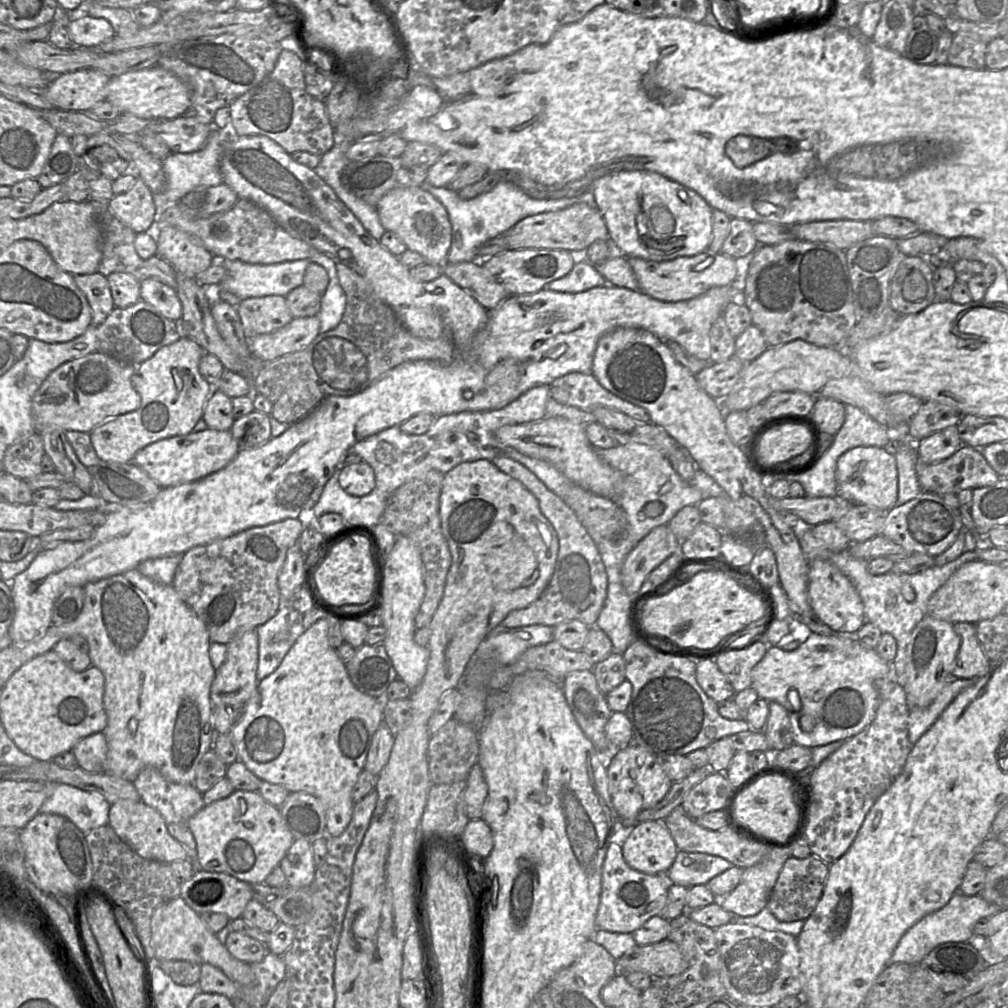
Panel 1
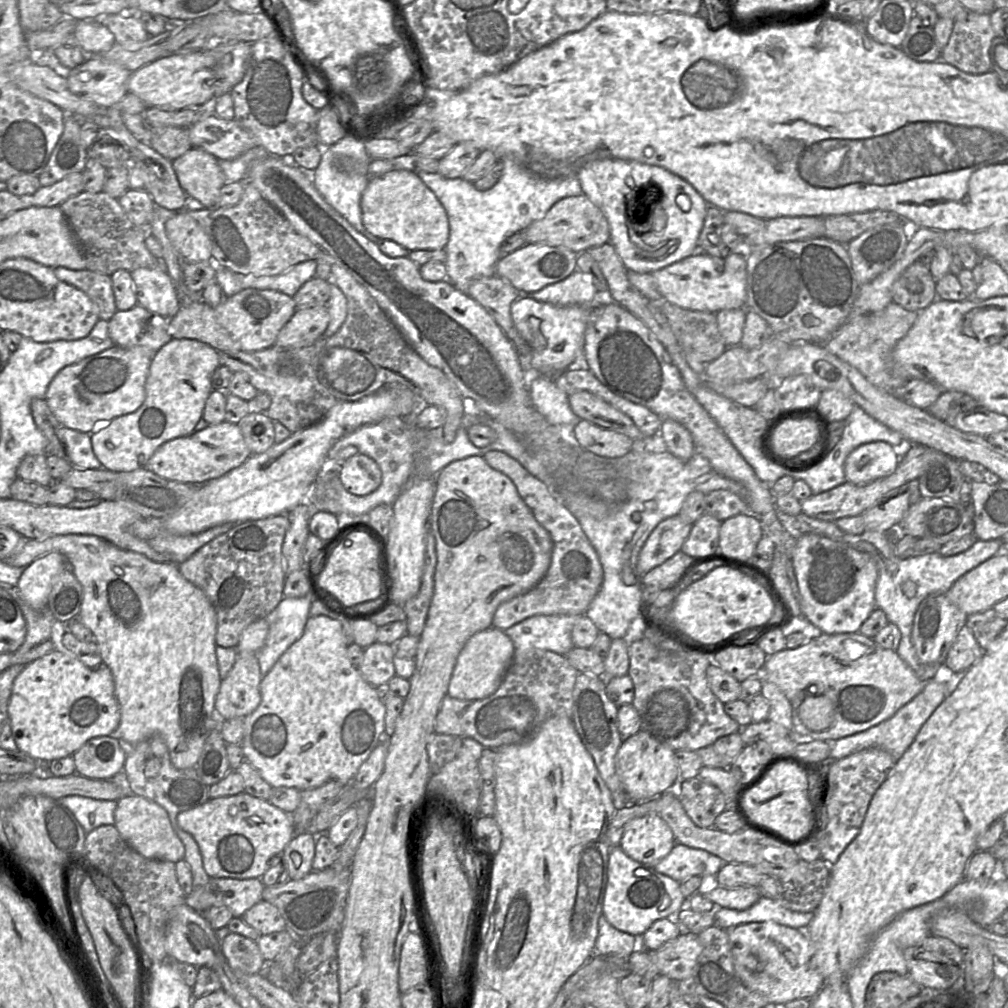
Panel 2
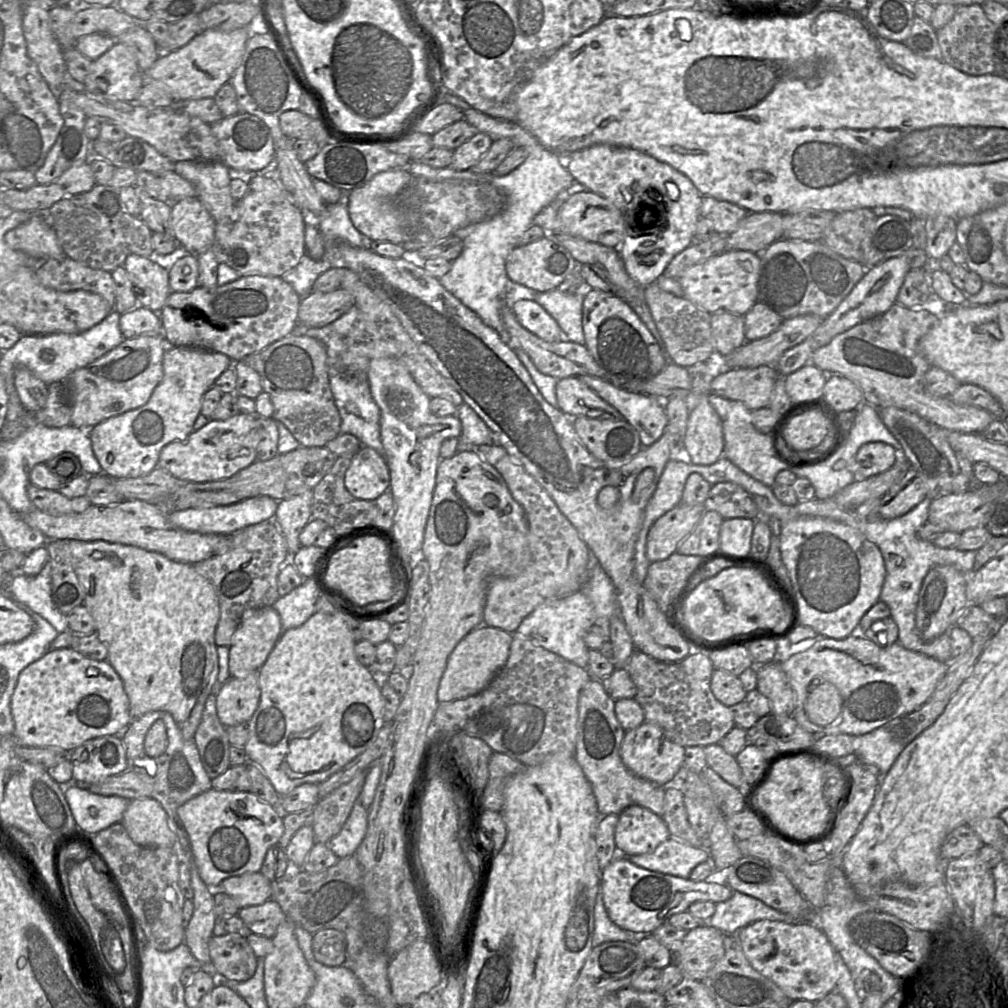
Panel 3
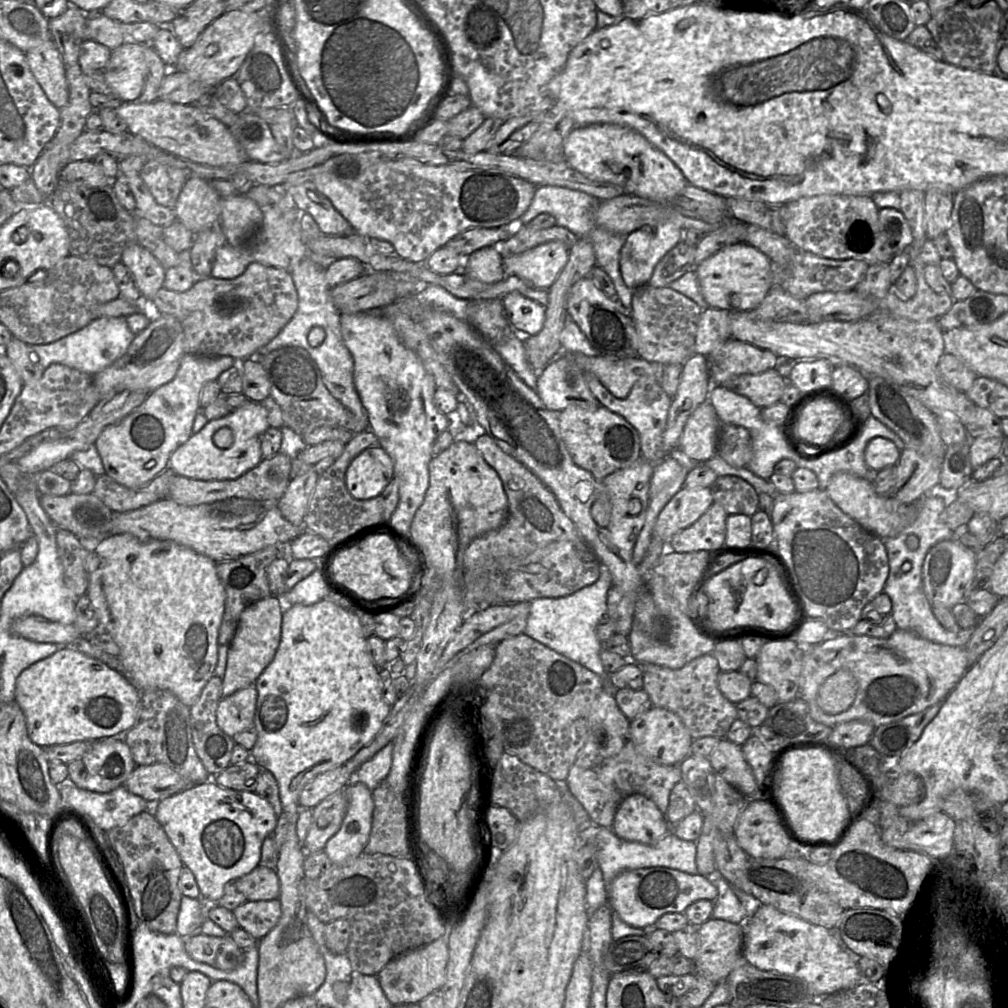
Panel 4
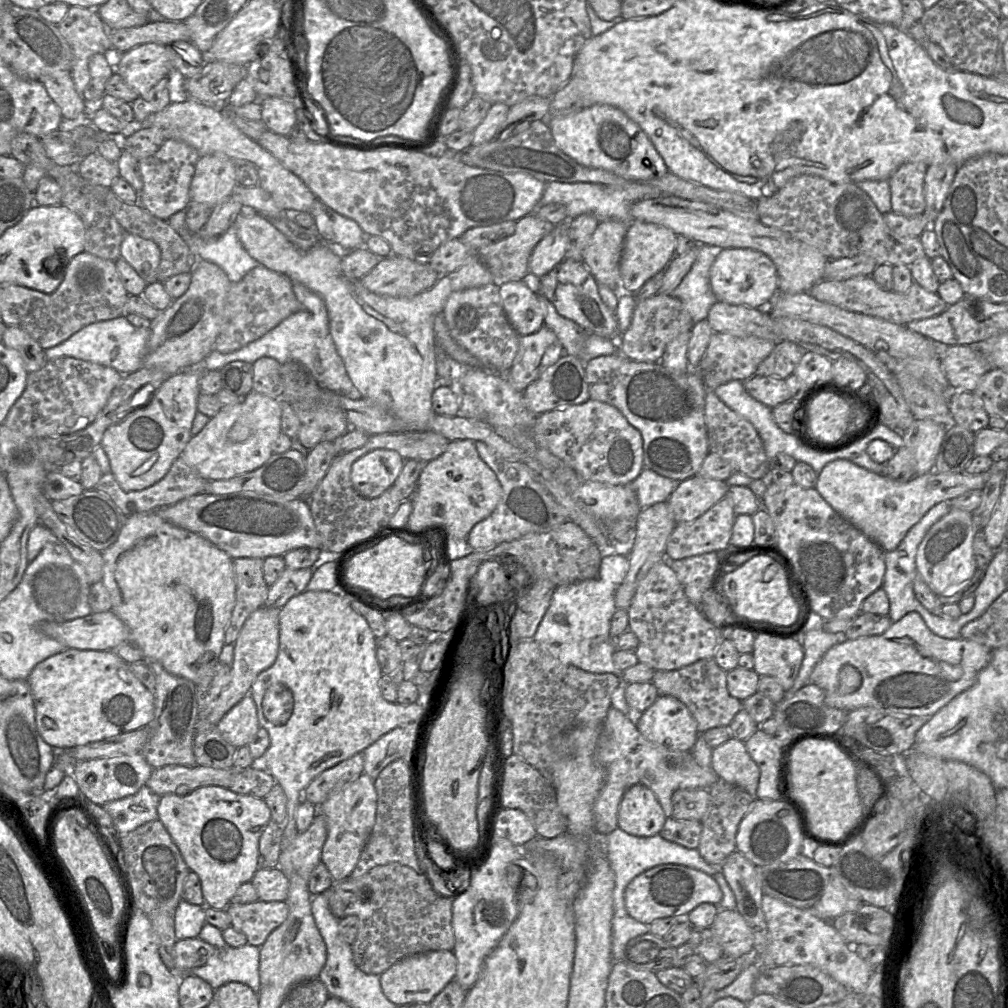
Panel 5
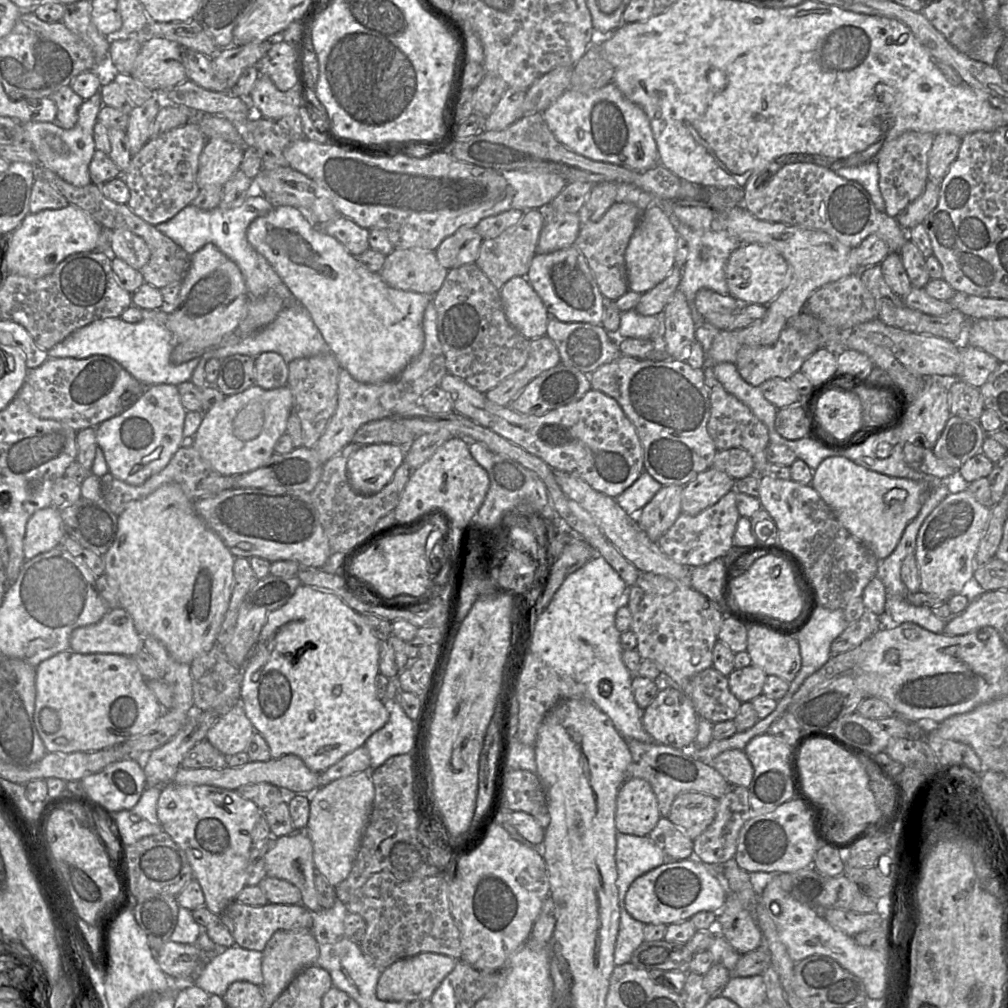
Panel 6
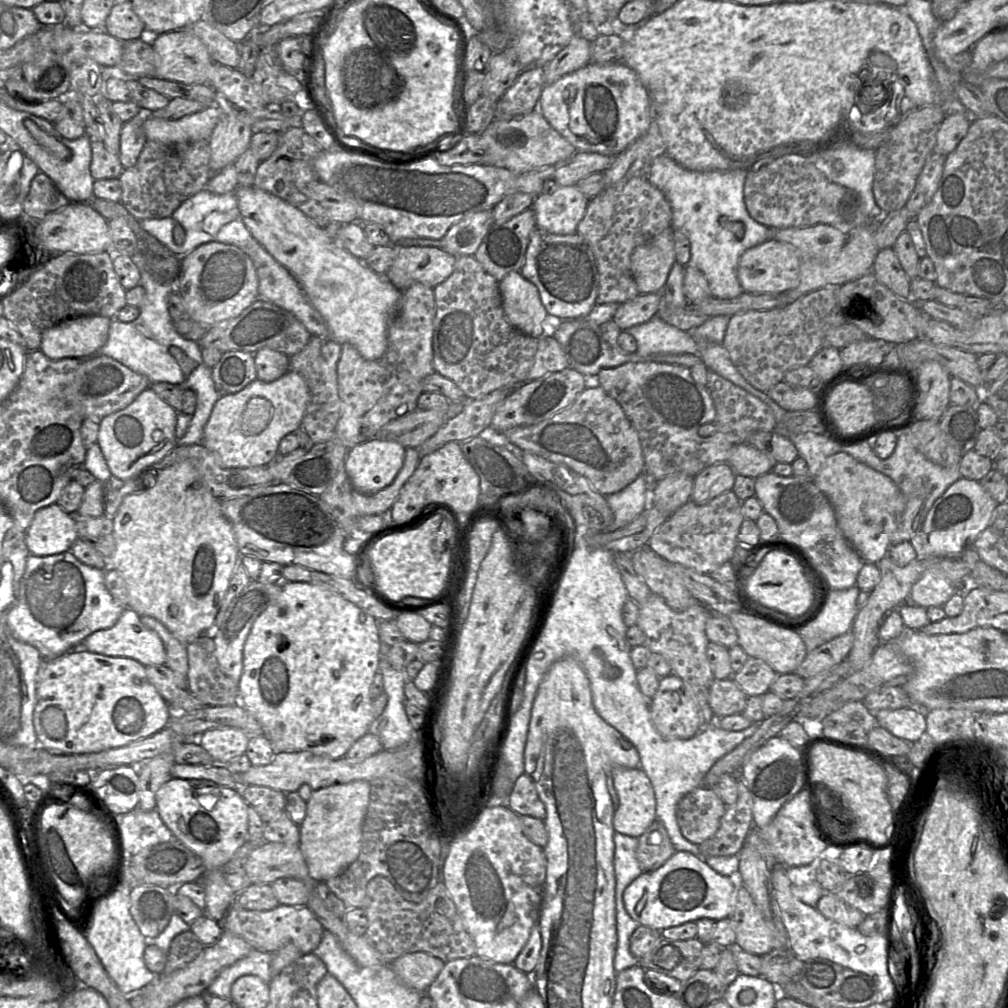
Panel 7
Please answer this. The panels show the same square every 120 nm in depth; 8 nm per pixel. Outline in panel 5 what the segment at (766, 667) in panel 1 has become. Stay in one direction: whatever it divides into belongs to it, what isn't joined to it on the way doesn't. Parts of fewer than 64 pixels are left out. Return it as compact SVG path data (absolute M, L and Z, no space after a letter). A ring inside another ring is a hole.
M910 612L881 635L846 640L830 648L816 664L810 684L815 684L825 692L825 703L830 707L852 711L862 707L874 707L886 716L931 717L947 705L953 698L972 687L979 673L988 665L991 649L972 640L962 638L946 639L935 635L916 612ZM844 665L855 667L862 677L858 690L842 694L839 689L839 672Z

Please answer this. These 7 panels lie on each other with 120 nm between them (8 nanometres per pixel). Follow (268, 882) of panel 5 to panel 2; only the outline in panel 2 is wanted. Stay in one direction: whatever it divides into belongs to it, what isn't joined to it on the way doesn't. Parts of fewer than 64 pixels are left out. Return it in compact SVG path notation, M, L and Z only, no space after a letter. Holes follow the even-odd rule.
M210 878L203 887L195 887L186 896L186 904L200 913L213 906L225 906L234 917L242 917L252 906L263 900L265 888L260 878Z

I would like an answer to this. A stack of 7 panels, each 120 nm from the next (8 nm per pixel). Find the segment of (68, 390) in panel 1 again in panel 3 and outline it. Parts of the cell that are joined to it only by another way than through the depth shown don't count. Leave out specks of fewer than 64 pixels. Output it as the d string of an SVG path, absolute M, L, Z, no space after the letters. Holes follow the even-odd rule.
M161 334L125 338L100 358L73 371L66 381L70 393L71 425L90 430L111 417L145 405L163 378L162 359L166 348Z

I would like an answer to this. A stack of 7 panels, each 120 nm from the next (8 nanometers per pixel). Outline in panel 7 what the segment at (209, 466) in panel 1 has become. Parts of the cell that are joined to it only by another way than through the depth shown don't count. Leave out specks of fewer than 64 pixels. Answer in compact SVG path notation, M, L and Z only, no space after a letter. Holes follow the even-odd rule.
M289 370L273 382L257 378L239 392L219 397L204 427L202 443L227 468L268 465L279 456L280 441L301 427L309 401L307 383L295 371Z

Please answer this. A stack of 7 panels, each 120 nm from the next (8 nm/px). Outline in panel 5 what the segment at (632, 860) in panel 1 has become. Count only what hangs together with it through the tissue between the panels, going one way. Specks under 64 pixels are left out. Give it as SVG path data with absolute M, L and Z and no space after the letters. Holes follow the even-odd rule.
M636 784L622 797L617 827L633 836L651 837L660 833L666 819L652 790L642 784Z

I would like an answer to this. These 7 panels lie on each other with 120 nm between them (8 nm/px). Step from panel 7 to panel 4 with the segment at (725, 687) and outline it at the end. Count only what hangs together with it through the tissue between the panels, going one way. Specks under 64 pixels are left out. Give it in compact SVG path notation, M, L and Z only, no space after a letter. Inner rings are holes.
M712 654L700 656L680 669L670 669L655 664L640 664L643 672L643 690L649 695L652 707L675 713L689 730L692 738L726 737L732 723L738 718L736 704L730 702L718 688L721 672Z

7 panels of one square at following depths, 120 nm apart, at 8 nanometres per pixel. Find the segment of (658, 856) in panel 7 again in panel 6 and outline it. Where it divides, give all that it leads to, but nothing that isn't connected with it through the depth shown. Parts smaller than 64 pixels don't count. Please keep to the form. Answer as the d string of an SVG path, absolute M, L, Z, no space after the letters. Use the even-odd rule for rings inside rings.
M660 817L655 828L647 836L672 860L693 856L694 841L665 817Z

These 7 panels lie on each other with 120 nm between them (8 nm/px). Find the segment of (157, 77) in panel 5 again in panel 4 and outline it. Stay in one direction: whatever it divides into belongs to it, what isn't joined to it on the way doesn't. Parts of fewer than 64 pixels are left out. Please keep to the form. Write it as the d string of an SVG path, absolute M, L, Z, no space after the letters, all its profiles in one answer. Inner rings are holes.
M126 43L119 46L111 51L110 59L103 69L105 80L112 91L112 95L122 102L136 102L142 94L147 74L145 45L151 44Z

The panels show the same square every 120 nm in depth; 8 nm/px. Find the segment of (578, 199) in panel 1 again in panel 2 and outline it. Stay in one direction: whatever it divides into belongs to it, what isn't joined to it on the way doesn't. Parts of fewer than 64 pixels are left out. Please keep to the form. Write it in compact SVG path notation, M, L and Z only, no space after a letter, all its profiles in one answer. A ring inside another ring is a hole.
M499 159L504 164L502 176L498 182L488 190L478 190L474 184L463 177L446 178L439 173L419 172L421 181L435 194L446 211L449 221L449 239L445 246L447 279L459 291L468 295L468 288L473 279L478 277L491 277L495 275L495 268L501 258L500 246L509 236L524 231L531 223L545 217L551 207L563 198L578 196L583 193L577 176L563 178L547 178L540 176L517 159Z

